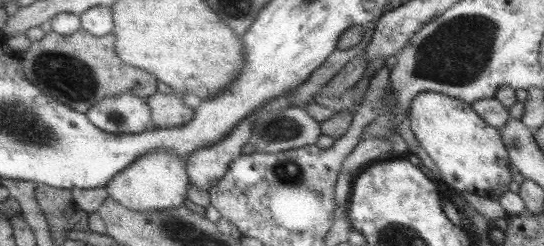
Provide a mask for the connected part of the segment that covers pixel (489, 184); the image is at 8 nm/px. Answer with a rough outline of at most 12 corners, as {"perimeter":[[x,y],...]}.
{"perimeter":[[451,96],[412,97],[411,131],[440,185],[496,200],[499,130]]}

